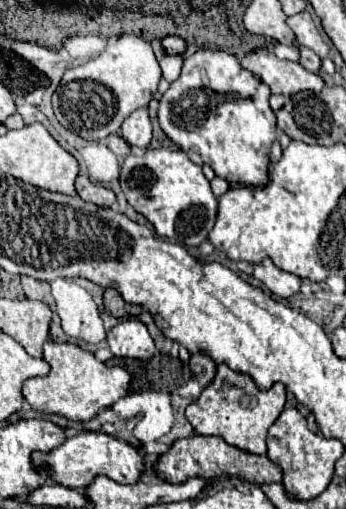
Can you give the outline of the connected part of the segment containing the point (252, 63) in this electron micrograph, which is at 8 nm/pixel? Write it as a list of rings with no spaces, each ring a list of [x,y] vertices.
[[[267,50],[253,52],[241,58],[241,66],[251,70],[255,76],[259,76],[273,94],[297,94],[301,90],[315,90],[321,92],[325,82],[319,74],[307,72],[299,62],[279,60],[277,56],[269,54]]]

